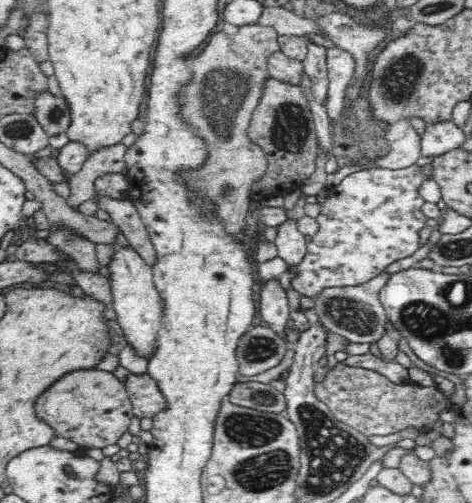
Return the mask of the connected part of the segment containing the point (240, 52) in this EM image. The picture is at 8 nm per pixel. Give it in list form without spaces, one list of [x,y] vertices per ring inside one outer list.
[[[260,24],[241,26],[237,35],[226,35],[224,32],[211,34],[207,47],[201,55],[191,61],[193,69],[193,83],[182,93],[182,117],[193,127],[205,144],[209,146],[209,159],[205,160],[200,170],[189,170],[182,177],[190,189],[194,199],[208,197],[216,205],[216,217],[223,222],[229,233],[239,233],[247,228],[245,217],[249,209],[250,197],[254,196],[251,187],[259,181],[267,169],[266,154],[254,145],[247,136],[247,127],[251,121],[253,110],[257,107],[261,97],[264,81],[269,78],[267,58],[280,51],[278,34],[273,27]]]

